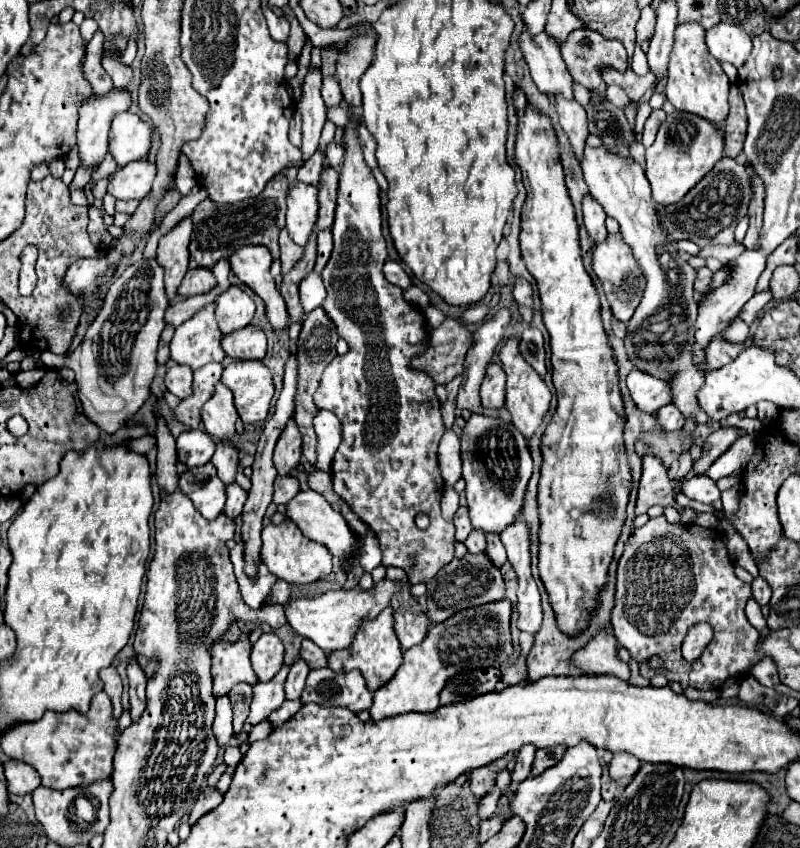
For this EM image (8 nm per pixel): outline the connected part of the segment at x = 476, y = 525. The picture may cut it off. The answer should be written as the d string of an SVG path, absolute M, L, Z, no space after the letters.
M473 414L461 434L461 462L463 480L467 482L465 496L473 530L501 534L509 524L513 524L523 508L523 496L533 470L527 440L513 428L513 424Z

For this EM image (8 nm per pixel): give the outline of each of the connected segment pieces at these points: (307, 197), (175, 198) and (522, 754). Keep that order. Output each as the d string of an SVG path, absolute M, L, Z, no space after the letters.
M295 184L287 194L287 232L299 246L309 242L317 222L317 188L309 184Z
M173 188L171 192L167 192L161 200L161 204L157 204L157 212L155 212L155 222L161 222L163 216L181 200L181 194L177 192L177 188Z
M527 744L525 748L519 750L519 754L515 758L515 768L511 772L511 786L509 786L511 792L515 792L515 788L521 784L521 780L529 778L533 758L535 758L535 748L531 744Z

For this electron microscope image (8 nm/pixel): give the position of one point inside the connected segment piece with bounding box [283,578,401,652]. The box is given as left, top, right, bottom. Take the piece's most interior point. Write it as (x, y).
(331, 620)

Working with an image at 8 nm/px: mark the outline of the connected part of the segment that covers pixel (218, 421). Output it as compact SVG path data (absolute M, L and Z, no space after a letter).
M221 380L215 384L213 398L203 404L201 418L205 430L215 440L231 440L235 436L235 422L239 416L233 406L233 394Z

